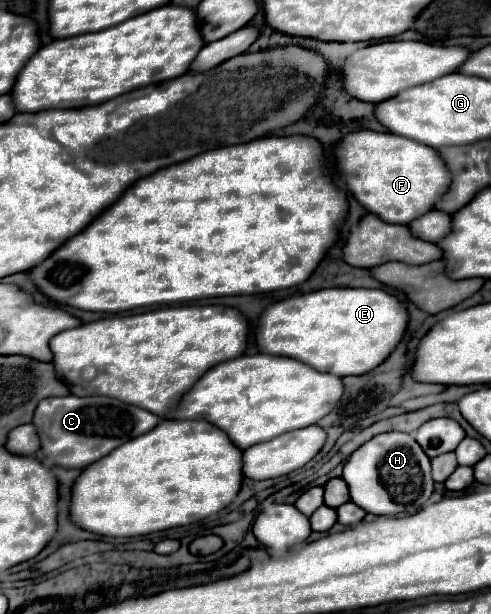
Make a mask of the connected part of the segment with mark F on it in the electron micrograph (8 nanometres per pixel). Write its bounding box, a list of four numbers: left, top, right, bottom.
[333,132,451,224]

